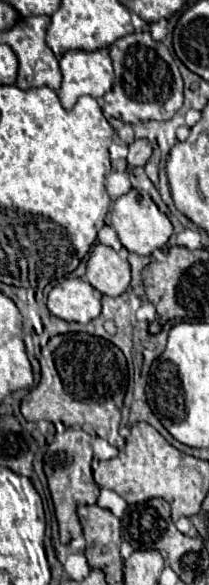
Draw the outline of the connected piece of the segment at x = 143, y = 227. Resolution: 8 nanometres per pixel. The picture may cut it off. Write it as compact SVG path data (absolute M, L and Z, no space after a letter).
M130 189L126 195L114 201L110 221L112 221L114 231L120 237L120 243L130 253L136 253L136 255L150 255L154 249L162 249L172 235L172 223L166 217L166 213L162 213L156 207L156 203L150 199L148 193L138 191L138 189Z

